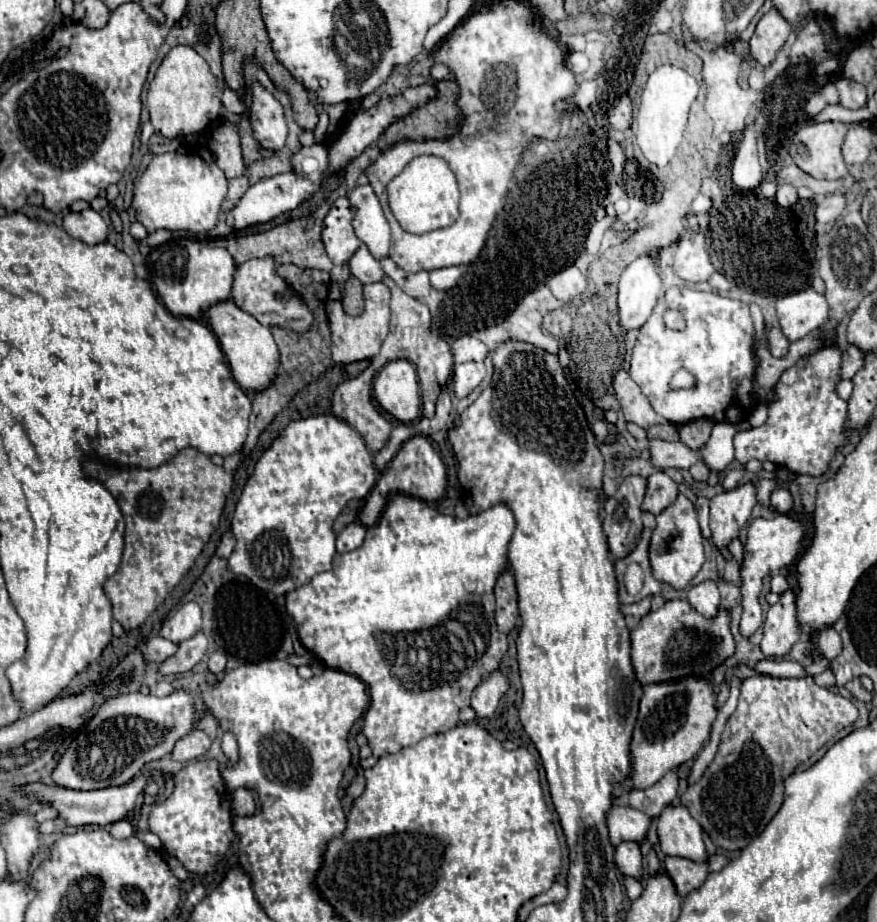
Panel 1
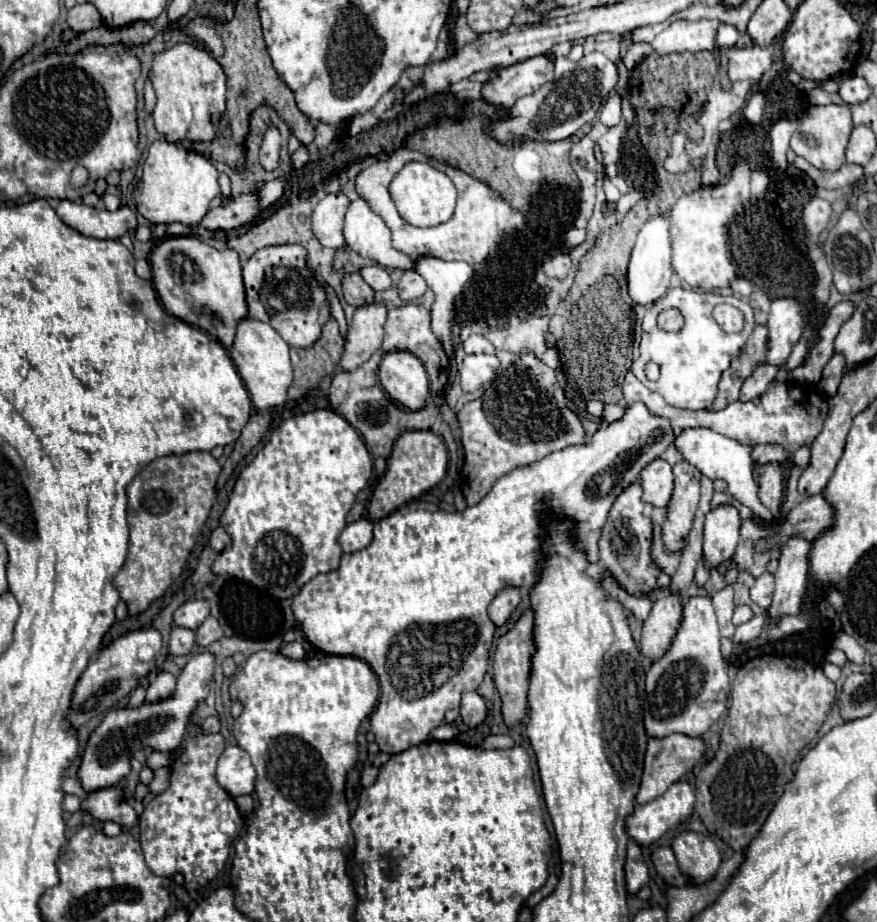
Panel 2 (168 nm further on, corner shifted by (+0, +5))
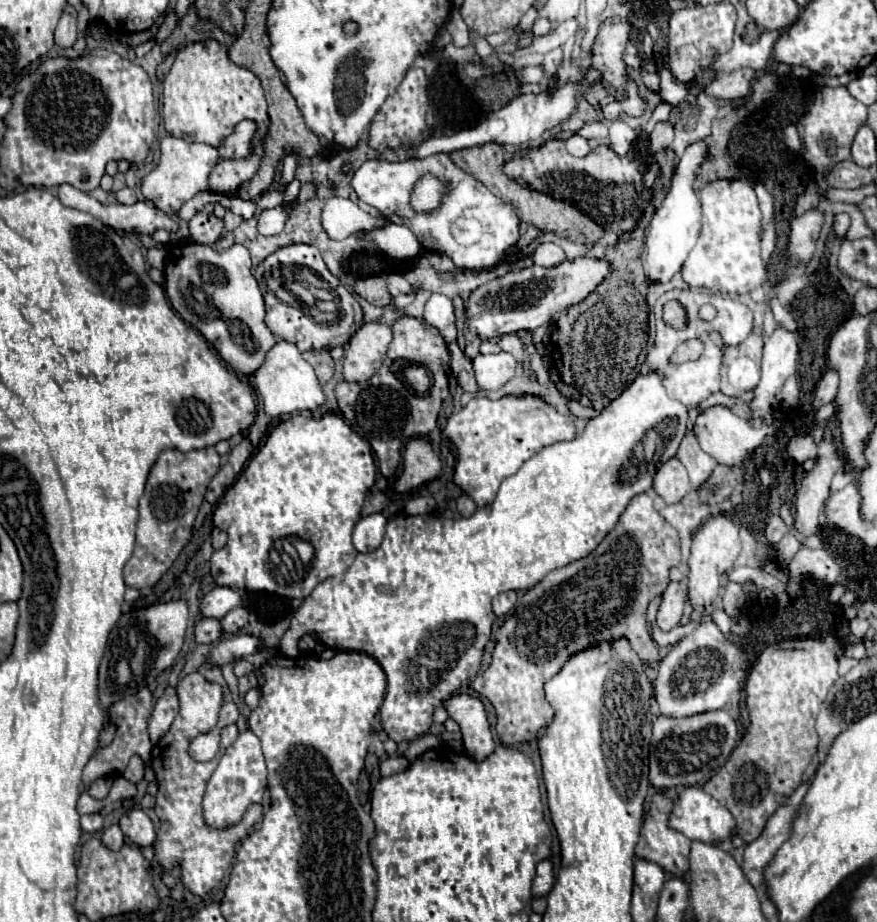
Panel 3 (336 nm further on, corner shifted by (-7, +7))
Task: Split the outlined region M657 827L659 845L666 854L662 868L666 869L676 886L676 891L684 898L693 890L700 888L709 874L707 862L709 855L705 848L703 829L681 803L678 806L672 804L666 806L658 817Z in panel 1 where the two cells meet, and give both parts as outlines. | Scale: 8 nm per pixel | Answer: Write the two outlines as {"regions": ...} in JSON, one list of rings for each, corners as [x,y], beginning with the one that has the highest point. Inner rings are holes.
{"regions":[[[[669,804],[658,817],[657,836],[662,852],[670,857],[707,861],[703,829],[684,804]]],[[[670,856],[665,858],[662,865],[668,876],[672,878],[681,898],[702,886],[709,874],[708,867],[707,861],[693,862],[688,858]]]]}

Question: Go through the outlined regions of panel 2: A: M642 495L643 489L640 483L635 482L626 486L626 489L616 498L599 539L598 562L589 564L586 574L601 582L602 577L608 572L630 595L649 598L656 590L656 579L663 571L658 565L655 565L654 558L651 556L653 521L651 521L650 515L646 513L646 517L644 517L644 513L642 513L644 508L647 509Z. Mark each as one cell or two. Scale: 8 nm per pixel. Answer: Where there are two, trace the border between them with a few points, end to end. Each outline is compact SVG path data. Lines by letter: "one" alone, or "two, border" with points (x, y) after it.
A: one

